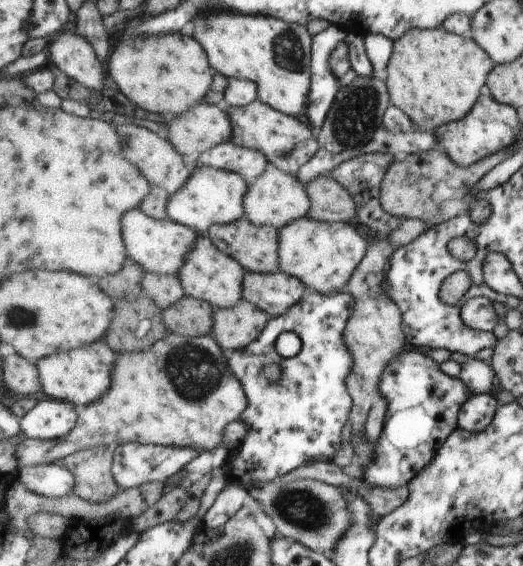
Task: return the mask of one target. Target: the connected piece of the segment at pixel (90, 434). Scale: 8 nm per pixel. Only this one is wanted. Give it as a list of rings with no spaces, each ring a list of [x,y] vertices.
[[[169,332],[169,334],[158,340],[149,350],[130,352],[118,354],[119,358],[116,360],[115,369],[112,370],[112,388],[109,392],[93,402],[91,405],[83,406],[79,410],[79,420],[76,422],[76,428],[72,430],[71,434],[67,437],[63,437],[61,440],[41,440],[41,439],[27,439],[23,441],[17,449],[16,455],[18,456],[18,465],[21,469],[26,466],[42,465],[43,463],[57,463],[62,459],[68,457],[70,454],[76,453],[80,450],[88,449],[89,447],[96,447],[97,445],[107,445],[116,447],[117,445],[128,445],[129,443],[141,443],[144,445],[165,445],[176,447],[195,447],[200,450],[200,454],[203,451],[212,451],[217,448],[223,440],[223,430],[229,422],[233,420],[239,421],[245,412],[248,405],[248,398],[244,391],[244,386],[241,381],[233,374],[233,371],[228,367],[228,352],[223,350],[222,346],[213,338],[212,335],[203,335],[198,337],[186,337],[180,334]]]

